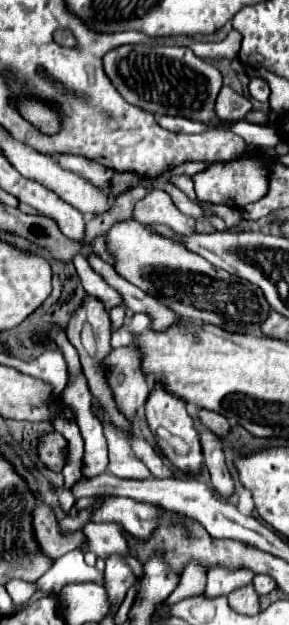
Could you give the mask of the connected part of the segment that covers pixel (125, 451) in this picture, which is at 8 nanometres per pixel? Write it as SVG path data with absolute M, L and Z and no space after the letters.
M103 420L103 428L105 428L105 438L109 442L109 468L113 468L113 472L119 478L149 478L151 472L149 468L133 454L129 442L117 434L115 428L111 428L105 420Z

